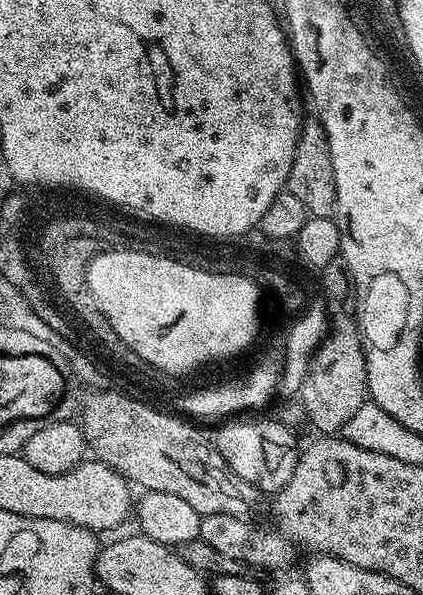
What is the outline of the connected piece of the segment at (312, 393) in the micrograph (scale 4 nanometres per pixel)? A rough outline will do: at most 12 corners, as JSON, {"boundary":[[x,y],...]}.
{"boundary":[[334,313],[300,379],[310,427],[333,436],[369,398],[356,317]]}

